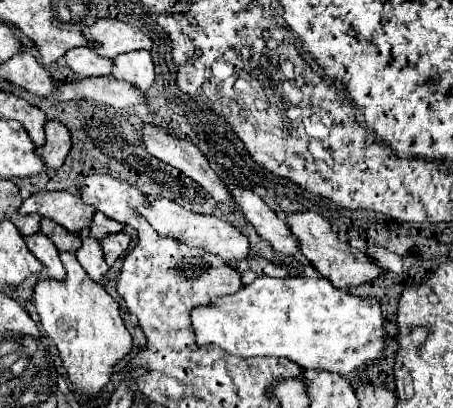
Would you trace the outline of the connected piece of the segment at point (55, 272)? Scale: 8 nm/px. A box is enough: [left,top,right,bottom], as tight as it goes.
[24,232,66,280]

